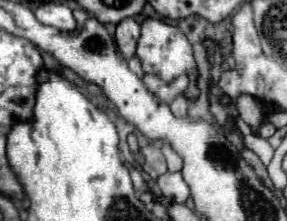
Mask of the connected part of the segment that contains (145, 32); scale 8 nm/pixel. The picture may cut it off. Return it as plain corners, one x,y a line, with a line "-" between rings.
152,17
144,19
142,25
140,25
140,39
138,39
138,45
136,45
136,57
140,59
144,73
152,73
166,83
170,83
178,75
188,75
190,83
184,91
184,97
188,101
198,99
198,95
200,95
198,69
196,69
196,59
194,59
194,53
192,53
192,45
176,25
168,25
164,21
152,19

